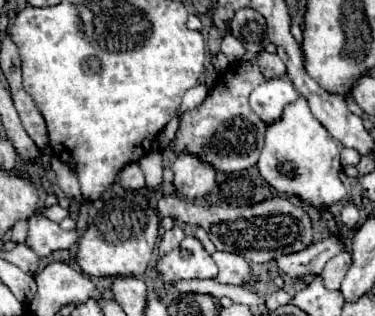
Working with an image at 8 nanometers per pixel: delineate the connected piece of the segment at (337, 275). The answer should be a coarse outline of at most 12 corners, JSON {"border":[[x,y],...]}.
{"border":[[350,252],[328,260],[322,274],[326,288],[338,290],[352,264]]}

